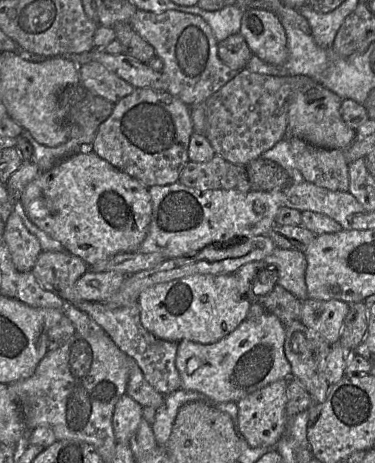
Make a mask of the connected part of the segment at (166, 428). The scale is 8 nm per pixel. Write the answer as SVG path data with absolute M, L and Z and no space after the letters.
M179 389L164 397L164 404L156 410L155 420L150 425L158 446L167 445L175 418L181 406L192 401L208 402L203 394L184 389Z

